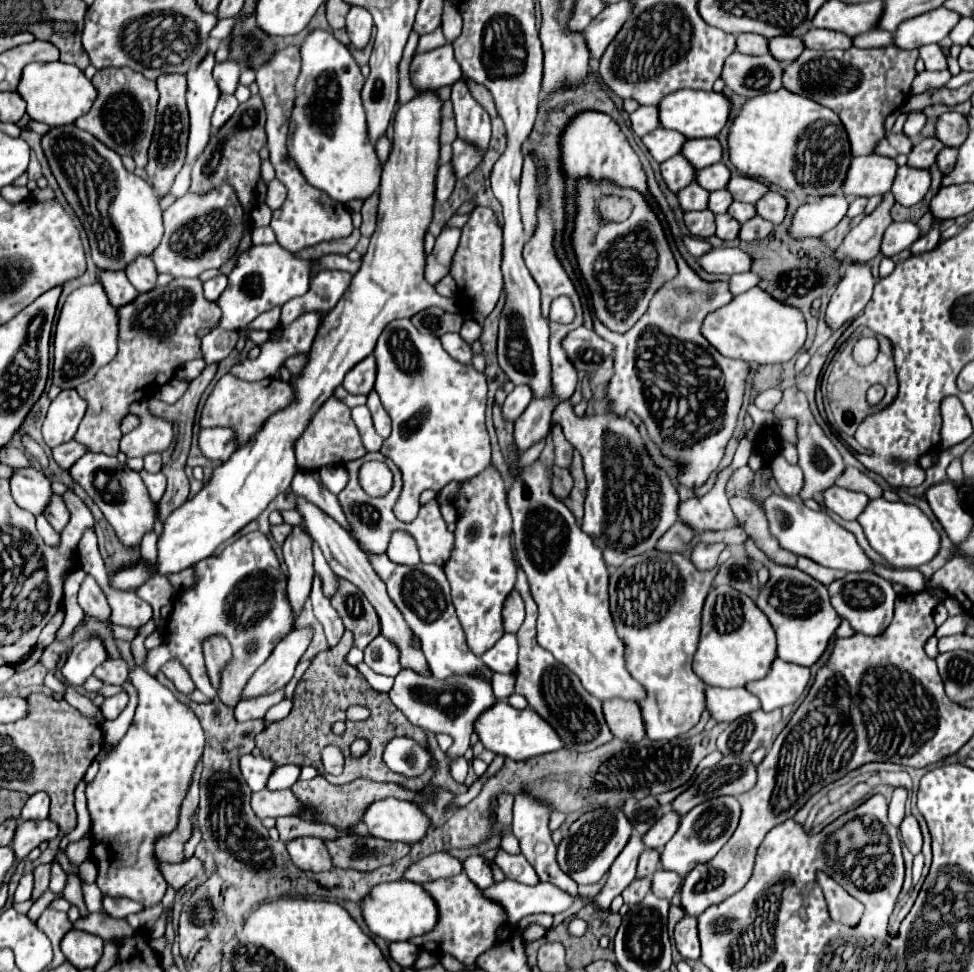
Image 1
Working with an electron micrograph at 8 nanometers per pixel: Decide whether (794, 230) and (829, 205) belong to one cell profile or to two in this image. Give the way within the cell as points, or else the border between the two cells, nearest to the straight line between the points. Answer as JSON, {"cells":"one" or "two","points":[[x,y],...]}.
{"cells":"one","points":[[811,221]]}

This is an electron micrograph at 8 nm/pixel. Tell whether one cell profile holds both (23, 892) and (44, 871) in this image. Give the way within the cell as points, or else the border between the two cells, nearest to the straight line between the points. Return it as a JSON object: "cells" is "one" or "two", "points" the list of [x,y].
{"cells":"two","points":[[31,899],[34,891],[35,882],[33,872]]}

